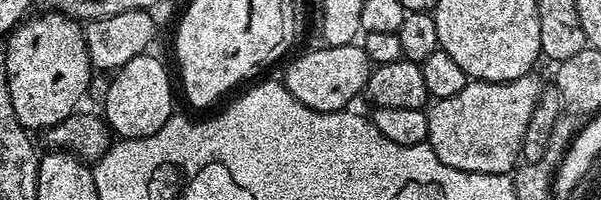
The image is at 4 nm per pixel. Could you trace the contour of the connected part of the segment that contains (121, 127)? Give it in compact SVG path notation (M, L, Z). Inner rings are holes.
M142 54L131 58L131 62L127 62L123 67L112 73L109 89L105 92L105 112L103 111L103 119L114 133L118 132L118 137L127 140L138 140L139 138L147 138L151 134L155 134L155 130L159 130L162 126L175 115L173 108L173 88L175 92L175 84L169 81L169 72L153 57L153 54Z

